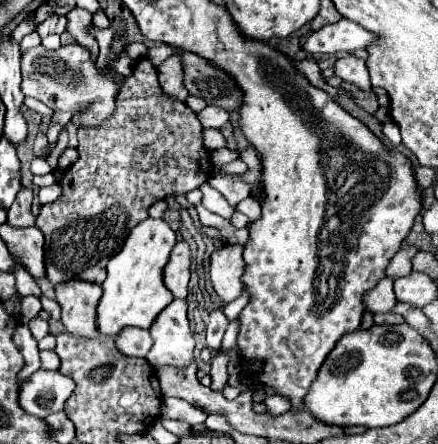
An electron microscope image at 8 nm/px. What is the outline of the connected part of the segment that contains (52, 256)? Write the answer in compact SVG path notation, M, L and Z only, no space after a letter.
M141 59L135 65L133 75L125 79L125 85L119 91L115 117L107 119L99 127L79 129L79 159L69 169L65 169L59 179L63 195L53 203L43 205L37 215L37 227L45 235L47 279L53 285L75 279L101 285L105 281L107 261L119 253L131 227L149 217L147 209L155 201L169 195L185 195L211 177L213 163L209 151L203 145L201 133L203 127L195 111L187 107L187 103L167 97L159 85L157 69L149 59Z

